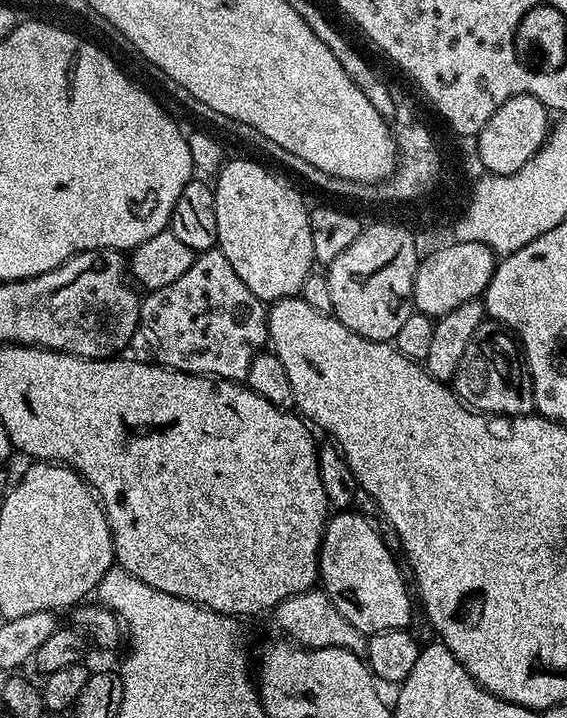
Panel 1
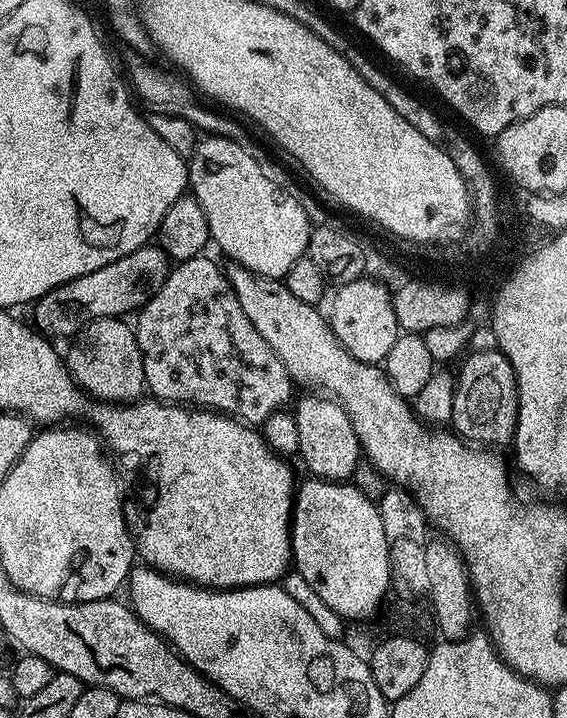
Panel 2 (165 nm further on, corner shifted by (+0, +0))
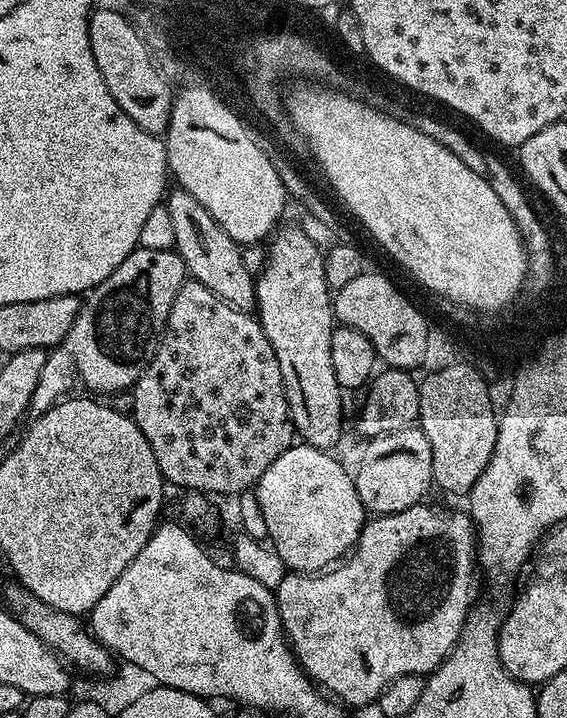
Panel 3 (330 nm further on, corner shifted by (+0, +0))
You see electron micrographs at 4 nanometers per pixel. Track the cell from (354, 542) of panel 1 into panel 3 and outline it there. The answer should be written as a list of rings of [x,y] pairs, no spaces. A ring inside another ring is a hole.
[[[303,442],[293,443],[270,466],[266,474],[254,485],[258,502],[262,506],[262,518],[266,518],[266,530],[271,547],[282,558],[285,569],[296,574],[319,574],[344,559],[358,542],[360,531],[366,523],[366,509],[362,498],[358,498],[356,482],[348,472],[332,457],[331,451],[315,448]]]

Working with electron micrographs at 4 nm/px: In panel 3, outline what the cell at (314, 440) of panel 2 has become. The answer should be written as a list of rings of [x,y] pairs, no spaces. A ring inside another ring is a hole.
[[[298,226],[283,228],[271,237],[268,261],[255,277],[254,312],[274,346],[295,435],[305,444],[332,450],[344,432],[345,393],[334,378],[330,359],[334,313],[324,273],[324,252]]]

